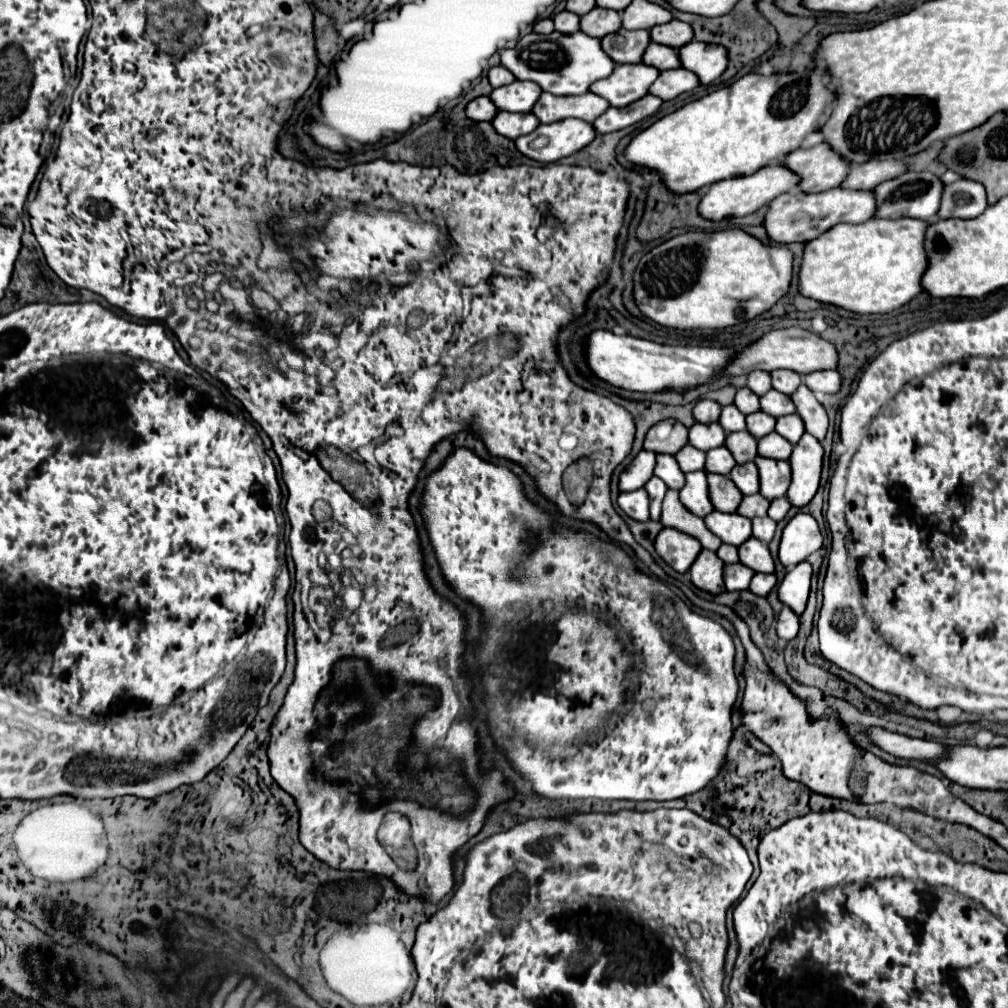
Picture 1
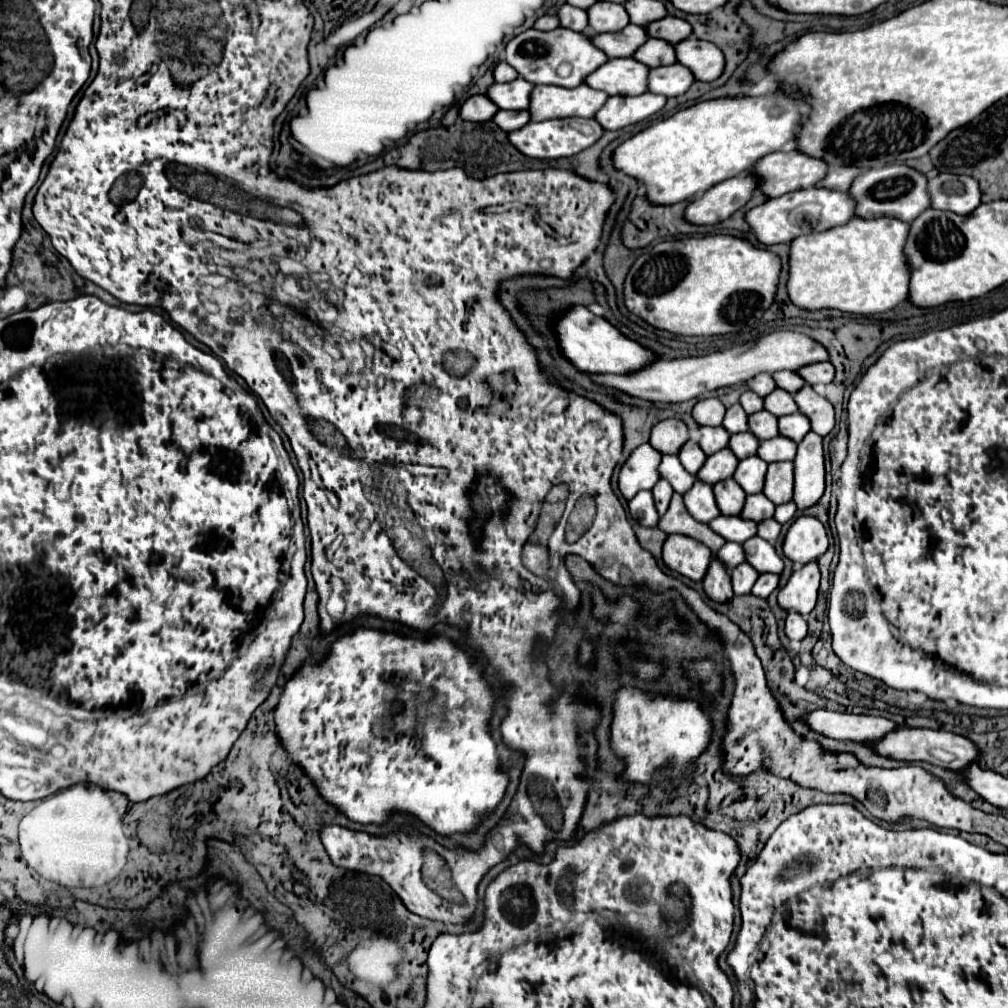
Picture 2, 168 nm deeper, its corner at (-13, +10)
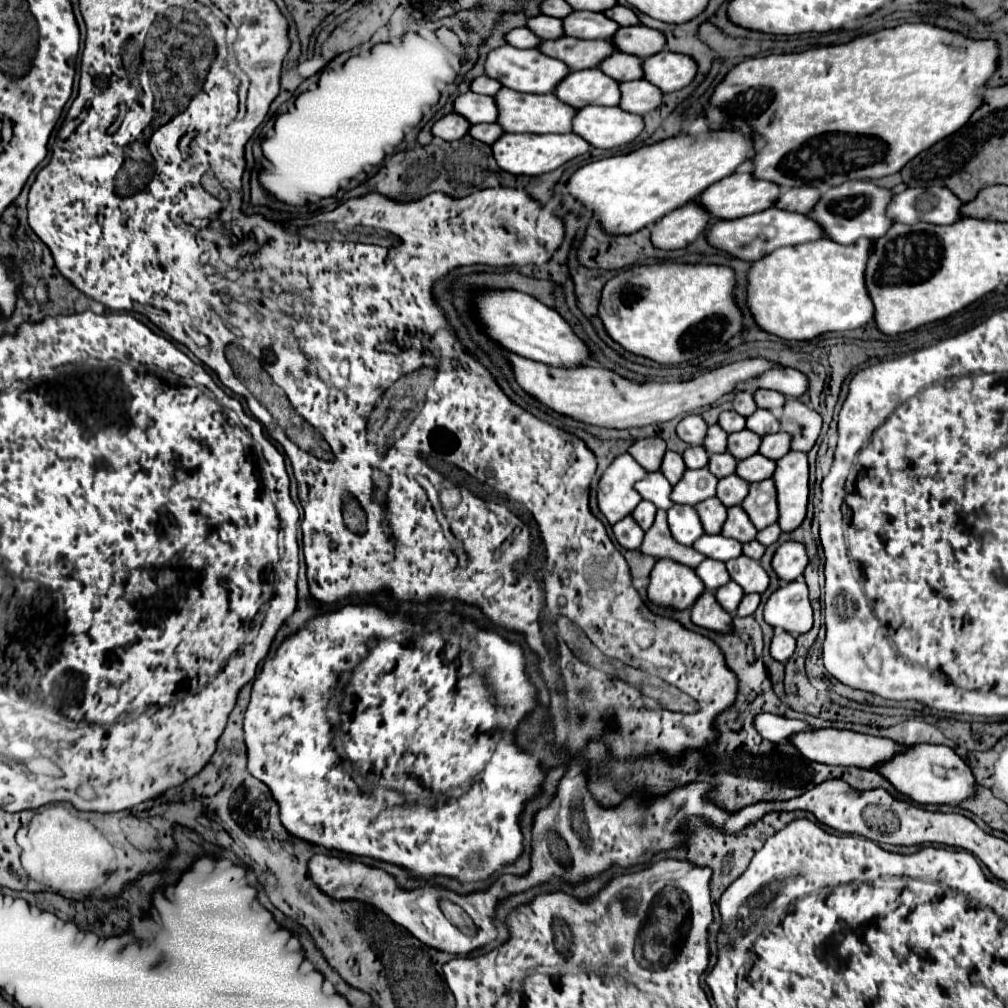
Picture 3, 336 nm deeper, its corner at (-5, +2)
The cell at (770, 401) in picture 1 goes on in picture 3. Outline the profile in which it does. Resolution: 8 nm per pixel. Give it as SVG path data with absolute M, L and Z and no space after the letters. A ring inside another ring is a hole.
M758 408L750 418L746 418L746 428L756 432L758 436L766 436L766 434L774 434L780 430L778 420L774 418L772 412Z

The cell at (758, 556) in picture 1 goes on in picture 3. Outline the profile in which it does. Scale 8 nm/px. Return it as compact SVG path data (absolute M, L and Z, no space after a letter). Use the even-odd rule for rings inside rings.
M738 556L730 562L726 562L726 570L730 574L730 580L734 580L738 586L742 586L744 594L764 594L768 588L768 574L760 566L760 562L754 562L752 558Z

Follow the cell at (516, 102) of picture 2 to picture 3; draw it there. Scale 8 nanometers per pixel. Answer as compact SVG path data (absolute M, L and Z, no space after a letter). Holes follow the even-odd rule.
M474 92L460 94L454 100L454 112L464 116L470 124L480 124L480 122L494 122L498 116L498 108L494 106L492 96L478 96Z

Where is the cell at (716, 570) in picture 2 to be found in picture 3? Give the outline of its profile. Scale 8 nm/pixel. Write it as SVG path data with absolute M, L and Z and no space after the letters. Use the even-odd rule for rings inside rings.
M702 594L702 598L692 606L692 622L700 628L712 630L716 634L728 634L732 628L732 616L726 614L712 594Z

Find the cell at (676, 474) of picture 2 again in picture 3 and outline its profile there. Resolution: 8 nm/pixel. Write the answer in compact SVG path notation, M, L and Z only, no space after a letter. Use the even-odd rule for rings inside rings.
M658 472L646 474L640 482L634 484L634 490L642 496L642 500L652 502L660 510L670 510L670 506L672 506L672 502L670 502L670 490L672 490L672 486Z

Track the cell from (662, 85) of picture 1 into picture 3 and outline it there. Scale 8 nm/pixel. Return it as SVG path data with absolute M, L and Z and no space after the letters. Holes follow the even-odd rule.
M632 80L620 84L620 108L630 114L646 114L650 110L656 110L662 104L662 92L656 90L656 86L650 86L650 82L644 80Z

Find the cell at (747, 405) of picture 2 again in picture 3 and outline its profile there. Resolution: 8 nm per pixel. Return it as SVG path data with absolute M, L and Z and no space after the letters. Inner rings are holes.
M728 410L728 412L722 412L722 414L720 414L718 426L720 426L726 434L740 432L740 430L744 430L744 426L746 426L746 418L738 418L738 414L734 414L734 410Z

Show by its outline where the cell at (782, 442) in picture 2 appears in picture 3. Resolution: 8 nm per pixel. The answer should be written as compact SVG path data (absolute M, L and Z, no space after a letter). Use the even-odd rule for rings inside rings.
M754 454L754 456L738 462L736 474L738 474L742 480L746 480L748 484L754 484L754 482L762 482L762 480L766 480L766 478L772 478L774 466L776 466L774 460L762 458L762 454Z

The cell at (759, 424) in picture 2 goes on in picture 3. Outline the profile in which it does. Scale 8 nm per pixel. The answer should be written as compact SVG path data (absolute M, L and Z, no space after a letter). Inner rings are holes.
M742 430L742 432L734 432L728 436L728 448L726 452L732 454L736 460L744 460L750 458L752 454L758 452L760 440L756 434L750 434L750 430Z

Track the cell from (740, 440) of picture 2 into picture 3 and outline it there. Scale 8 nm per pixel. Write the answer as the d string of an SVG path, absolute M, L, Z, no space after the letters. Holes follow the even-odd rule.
M724 452L724 454L712 454L710 462L708 462L708 470L720 480L720 478L726 478L726 476L734 474L736 464L738 464L736 458L732 458L728 452Z

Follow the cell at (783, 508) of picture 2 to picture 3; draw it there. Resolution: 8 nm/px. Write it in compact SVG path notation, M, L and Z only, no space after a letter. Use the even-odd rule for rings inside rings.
M772 524L772 526L768 526L766 530L760 530L760 532L756 534L756 540L758 540L762 546L770 546L770 544L774 544L774 542L778 540L778 536L780 536L780 528L778 528L778 524Z

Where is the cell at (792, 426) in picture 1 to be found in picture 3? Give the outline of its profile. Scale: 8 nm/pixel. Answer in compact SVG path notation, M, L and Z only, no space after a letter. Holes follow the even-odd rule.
M768 434L766 438L762 438L762 444L760 444L760 454L766 456L766 458L772 458L772 460L778 460L782 458L786 452L790 450L790 438L786 438L786 434Z

